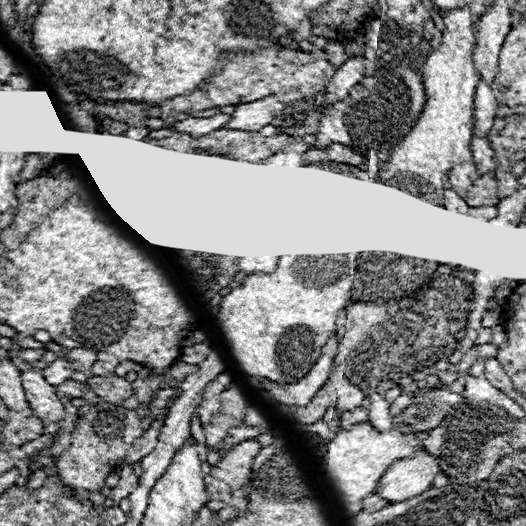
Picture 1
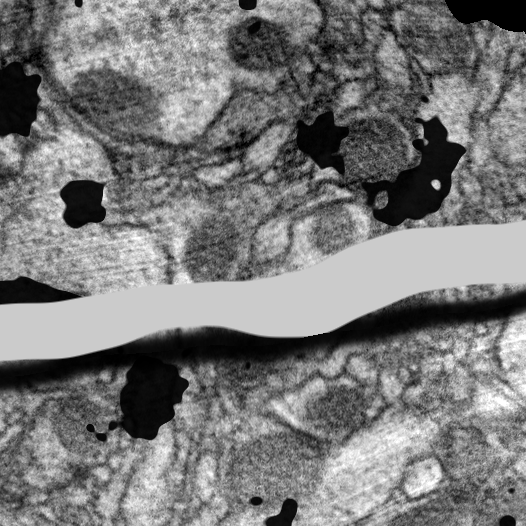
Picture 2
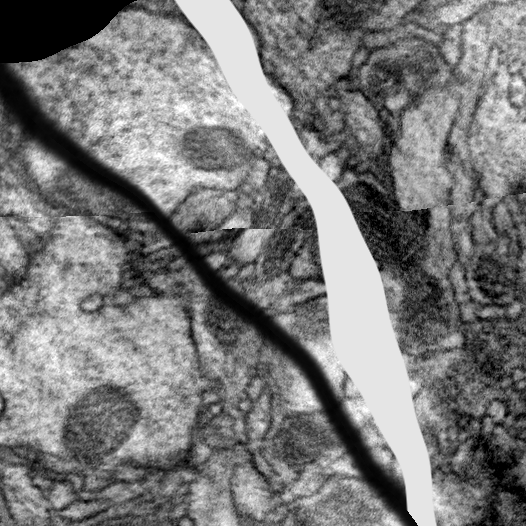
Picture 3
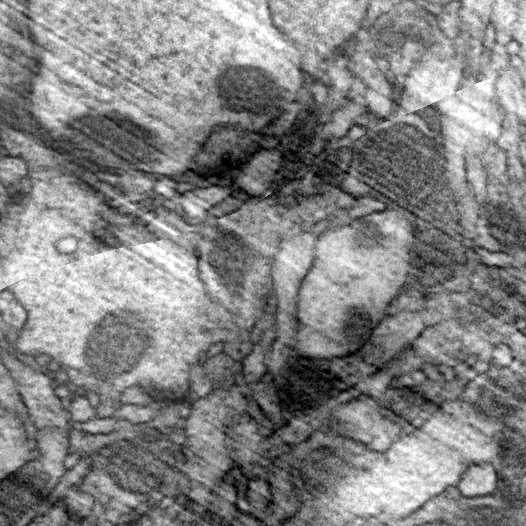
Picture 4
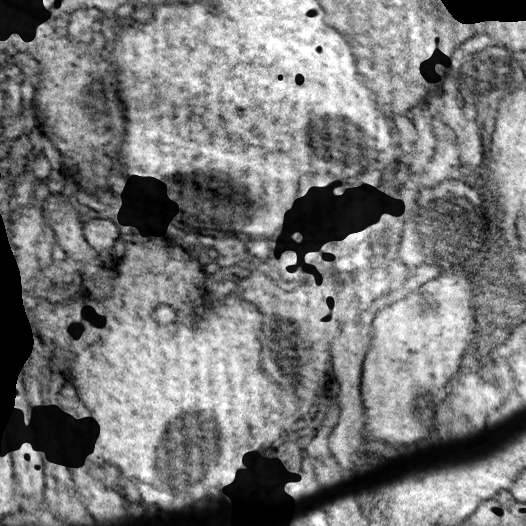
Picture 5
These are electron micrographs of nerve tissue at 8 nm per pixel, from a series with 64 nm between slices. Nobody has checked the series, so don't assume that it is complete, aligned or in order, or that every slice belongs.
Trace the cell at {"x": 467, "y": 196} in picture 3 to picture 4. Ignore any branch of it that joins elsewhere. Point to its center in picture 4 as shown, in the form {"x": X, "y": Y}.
{"x": 508, "y": 87}

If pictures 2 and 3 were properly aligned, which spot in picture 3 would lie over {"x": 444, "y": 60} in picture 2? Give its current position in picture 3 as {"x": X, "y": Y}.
{"x": 414, "y": 93}

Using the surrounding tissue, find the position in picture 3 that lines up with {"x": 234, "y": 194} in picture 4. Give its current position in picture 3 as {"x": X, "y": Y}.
{"x": 230, "y": 261}

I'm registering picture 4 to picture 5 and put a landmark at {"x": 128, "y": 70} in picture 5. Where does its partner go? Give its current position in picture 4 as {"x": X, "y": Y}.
{"x": 46, "y": 13}

